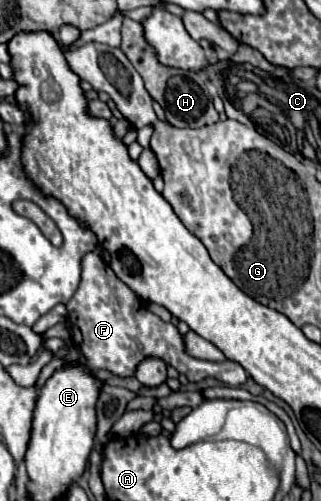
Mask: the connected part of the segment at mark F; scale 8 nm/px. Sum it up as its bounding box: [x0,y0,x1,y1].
[67,251,247,387]

